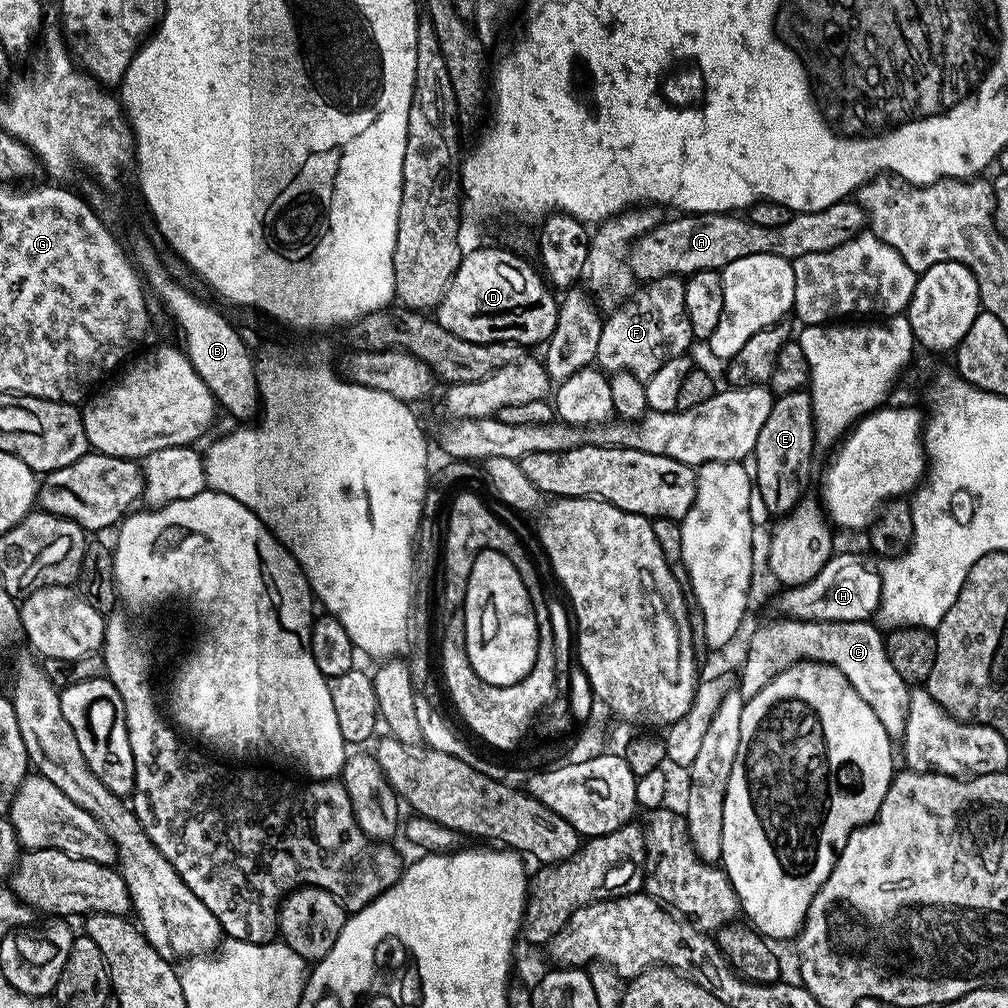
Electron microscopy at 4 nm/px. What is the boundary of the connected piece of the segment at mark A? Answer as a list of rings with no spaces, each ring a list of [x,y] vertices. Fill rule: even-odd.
[[[851,199],[839,200],[834,206],[826,206],[826,210],[794,214],[786,226],[773,228],[758,226],[740,214],[722,212],[710,216],[680,214],[675,218],[665,219],[633,243],[630,267],[637,281],[661,280],[667,276],[687,278],[694,272],[723,270],[737,258],[746,258],[746,254],[778,254],[794,261],[806,254],[834,250],[866,228],[863,206]]]

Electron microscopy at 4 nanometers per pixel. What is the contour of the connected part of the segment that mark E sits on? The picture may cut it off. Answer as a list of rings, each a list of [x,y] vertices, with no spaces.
[[[801,390],[776,396],[772,409],[762,431],[754,453],[754,488],[761,492],[766,510],[779,518],[793,512],[796,505],[805,499],[808,479],[812,476],[812,455],[818,452],[816,443],[816,423],[812,417],[812,398]]]

